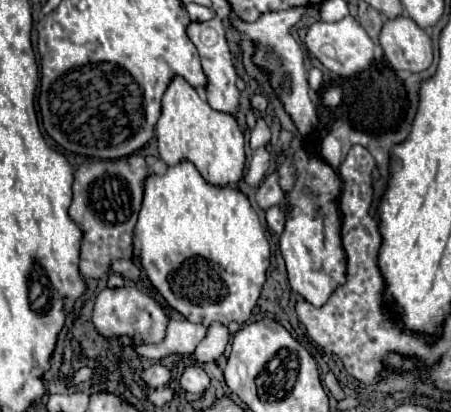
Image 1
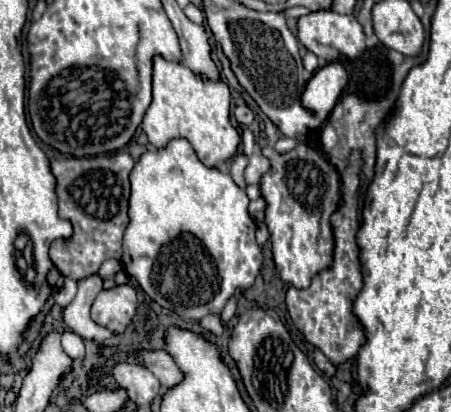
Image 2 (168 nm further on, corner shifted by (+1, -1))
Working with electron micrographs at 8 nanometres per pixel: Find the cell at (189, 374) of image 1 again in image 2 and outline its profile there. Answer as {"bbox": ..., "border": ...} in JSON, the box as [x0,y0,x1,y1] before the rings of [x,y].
{"bbox":[138,350,186,388],"border":[[[148,350],[148,352],[140,352],[138,356],[144,362],[144,366],[154,372],[154,376],[160,380],[164,388],[174,388],[186,376],[166,350]]]}

